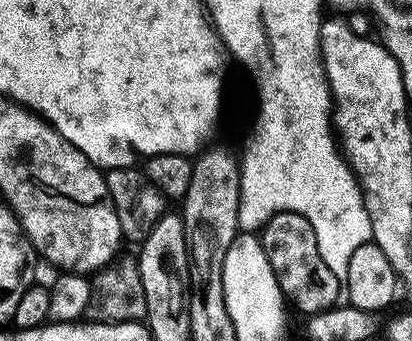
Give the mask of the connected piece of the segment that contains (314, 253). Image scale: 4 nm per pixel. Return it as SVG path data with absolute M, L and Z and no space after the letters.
M280 212L266 222L260 229L261 250L269 263L269 271L275 274L280 291L290 305L293 304L304 314L327 311L338 303L337 295L343 292L343 282L331 274L331 266L323 262L319 254L319 242L315 230L303 214Z

